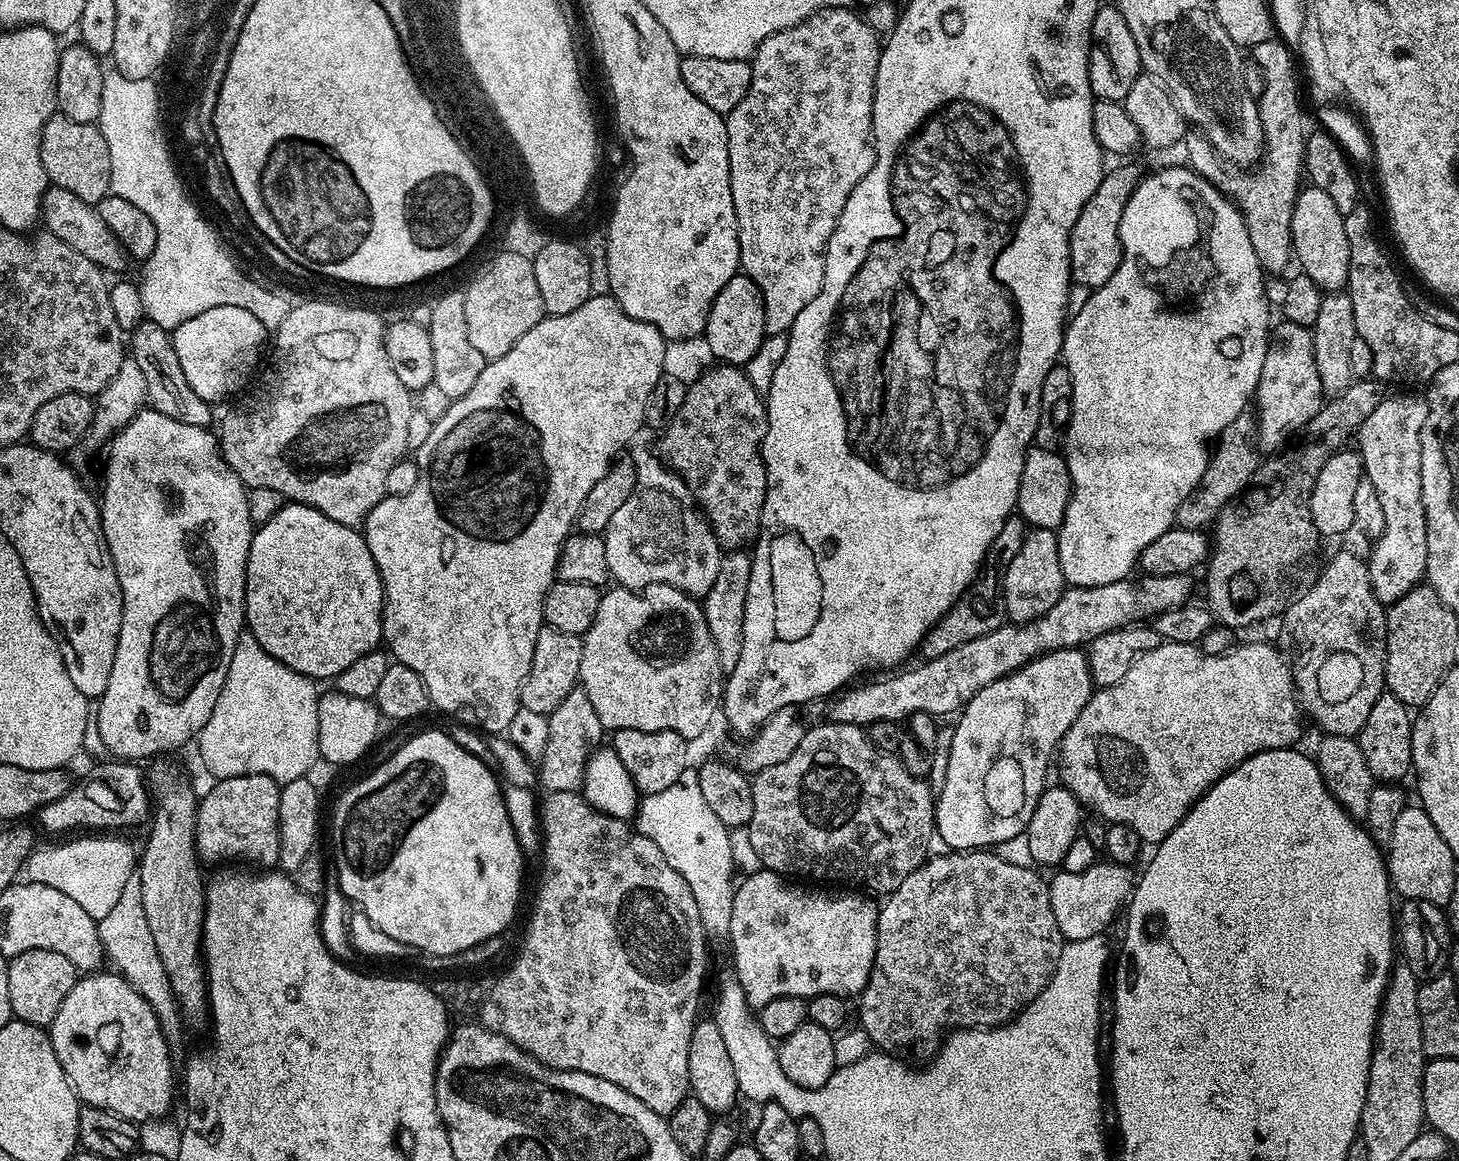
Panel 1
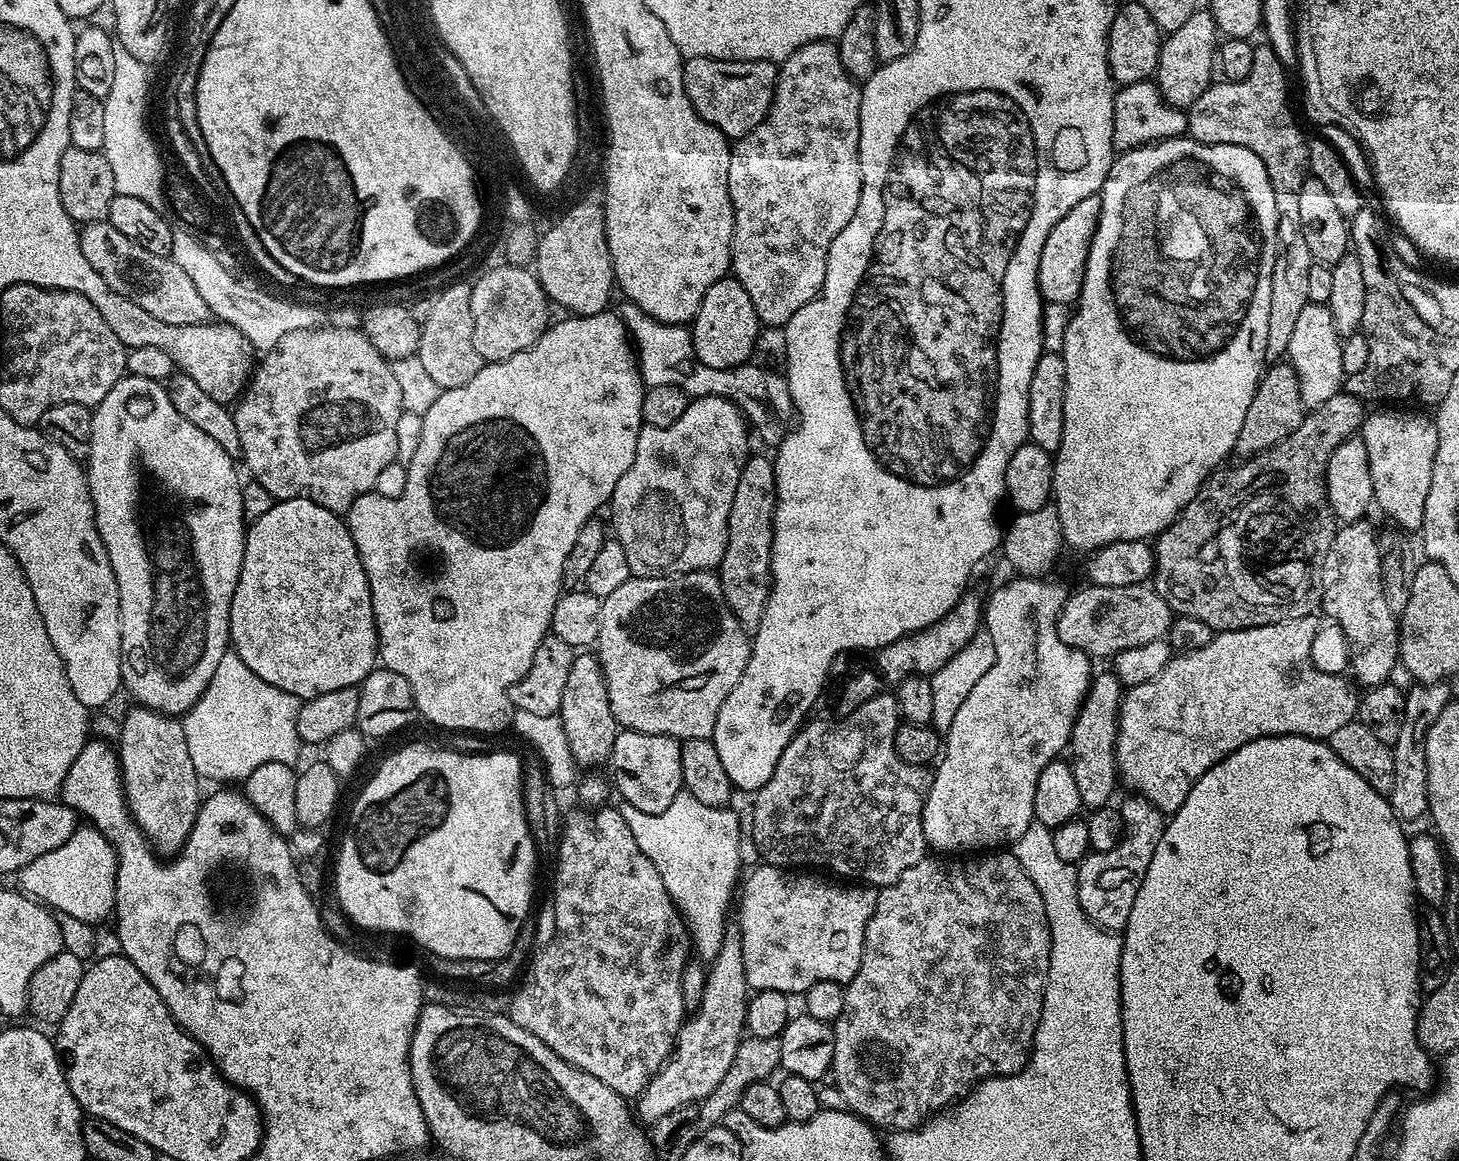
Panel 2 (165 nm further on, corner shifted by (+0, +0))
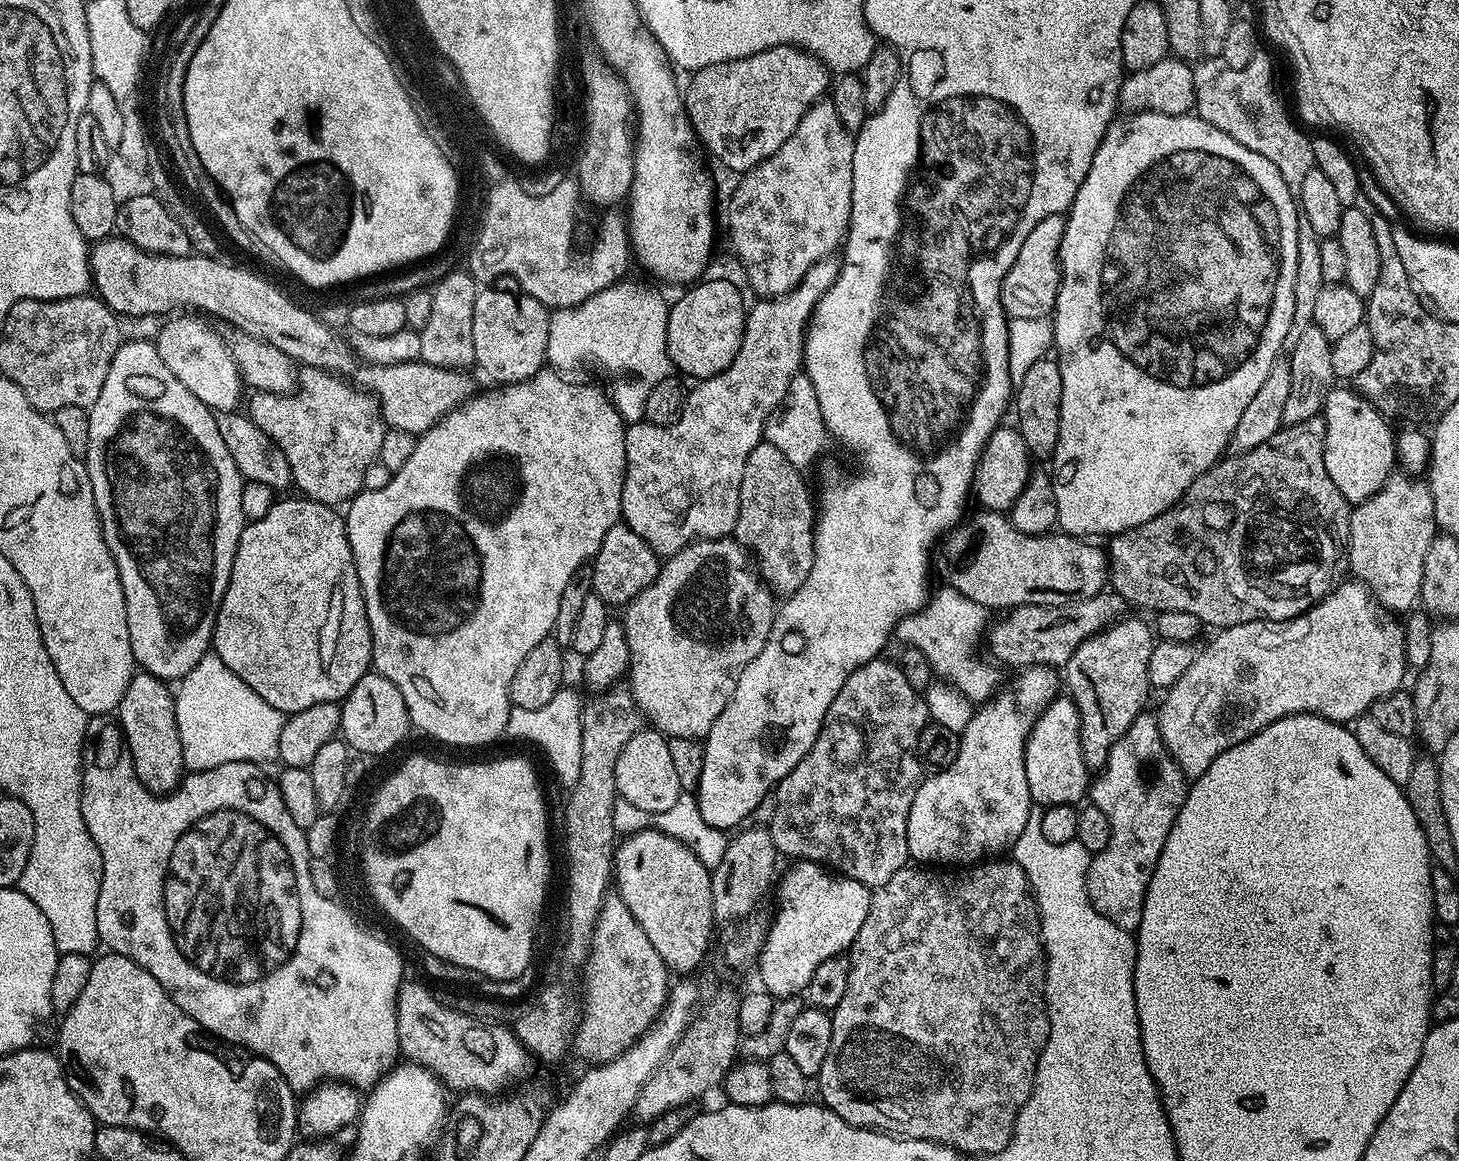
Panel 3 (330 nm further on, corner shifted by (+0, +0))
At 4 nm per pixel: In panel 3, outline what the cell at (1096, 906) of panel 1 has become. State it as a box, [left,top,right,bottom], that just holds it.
[1088,714,1190,933]

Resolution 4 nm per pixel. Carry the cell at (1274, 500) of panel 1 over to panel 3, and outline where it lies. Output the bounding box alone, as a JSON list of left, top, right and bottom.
[1107,415,1353,630]

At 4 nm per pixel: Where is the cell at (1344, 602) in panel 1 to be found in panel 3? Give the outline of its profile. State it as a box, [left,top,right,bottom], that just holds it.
[1346,474,1436,614]

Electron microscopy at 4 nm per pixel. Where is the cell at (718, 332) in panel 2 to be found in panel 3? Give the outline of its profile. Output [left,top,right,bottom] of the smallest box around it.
[666,278,746,382]

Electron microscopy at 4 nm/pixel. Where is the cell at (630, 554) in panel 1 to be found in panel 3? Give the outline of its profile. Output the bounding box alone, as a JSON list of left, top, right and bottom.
[620,258,841,558]

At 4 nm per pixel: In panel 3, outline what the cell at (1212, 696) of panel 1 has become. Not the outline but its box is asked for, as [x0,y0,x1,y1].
[1155,583,1410,777]

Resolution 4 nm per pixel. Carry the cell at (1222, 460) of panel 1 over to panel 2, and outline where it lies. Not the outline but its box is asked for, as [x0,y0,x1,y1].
[1235,362,1305,458]

